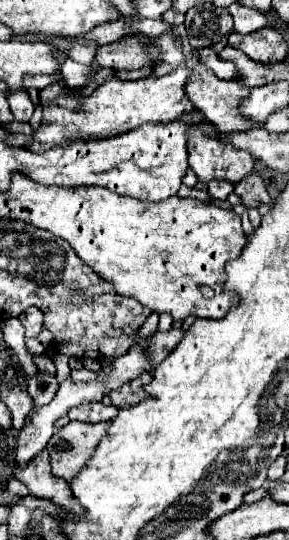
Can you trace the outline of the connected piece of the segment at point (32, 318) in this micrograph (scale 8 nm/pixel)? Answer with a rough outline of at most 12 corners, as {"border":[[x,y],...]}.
{"border":[[26,308],[18,320],[26,328],[26,338],[40,334],[42,312]]}

